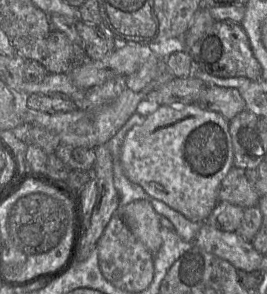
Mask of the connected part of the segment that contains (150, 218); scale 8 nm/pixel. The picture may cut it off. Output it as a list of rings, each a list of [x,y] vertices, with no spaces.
[[[149,200],[132,201],[126,206],[119,202],[119,214],[133,235],[155,255],[162,245],[159,214]]]

